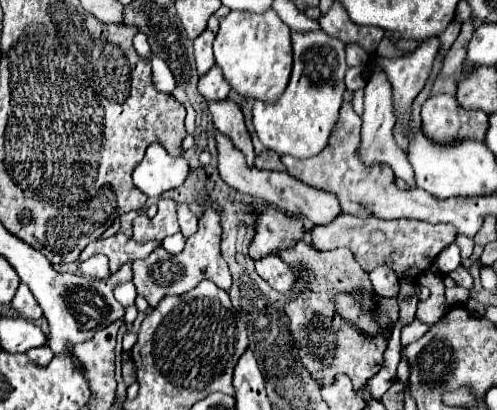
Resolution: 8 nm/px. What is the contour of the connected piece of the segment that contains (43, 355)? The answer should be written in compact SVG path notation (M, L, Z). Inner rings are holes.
M40 346L40 348L32 348L30 352L26 352L26 356L38 366L46 366L54 358L54 352L48 346Z

